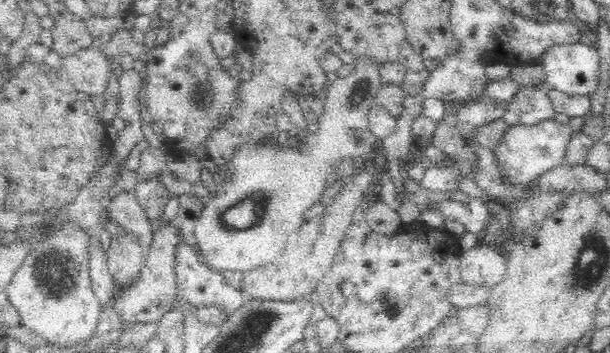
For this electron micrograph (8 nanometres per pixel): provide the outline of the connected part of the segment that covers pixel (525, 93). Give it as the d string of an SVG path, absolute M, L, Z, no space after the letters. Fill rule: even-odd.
M521 87L502 118L508 125L531 125L552 119L557 112L544 88Z

